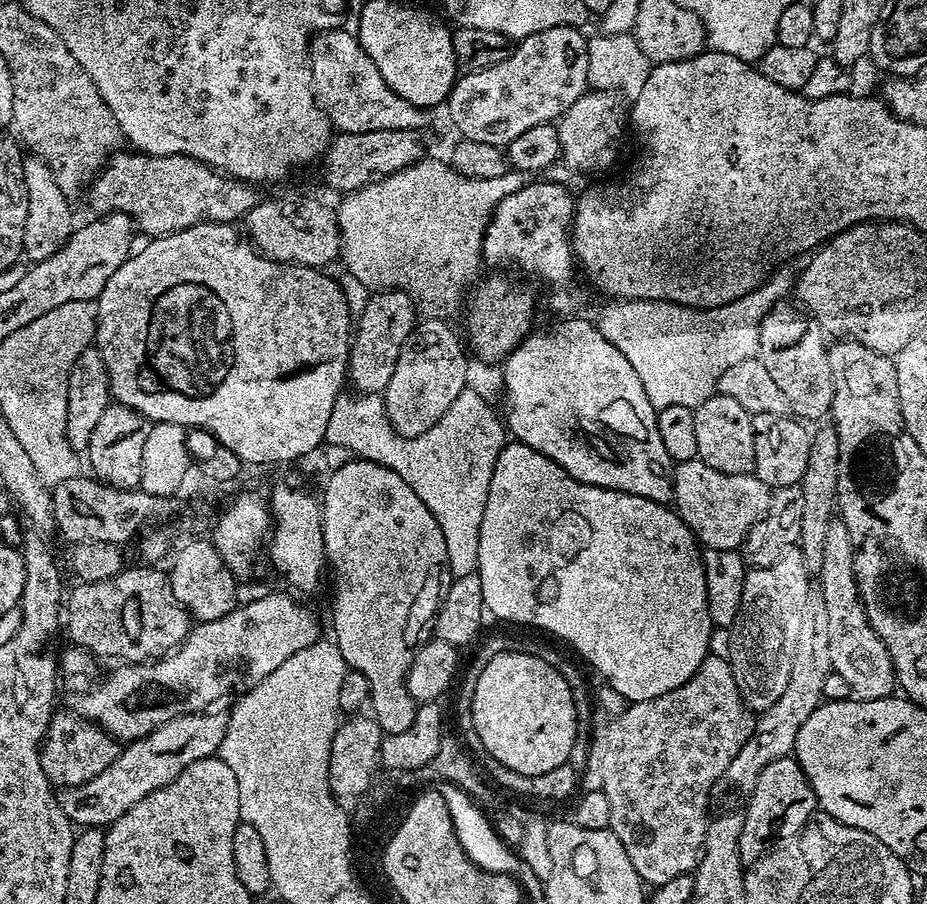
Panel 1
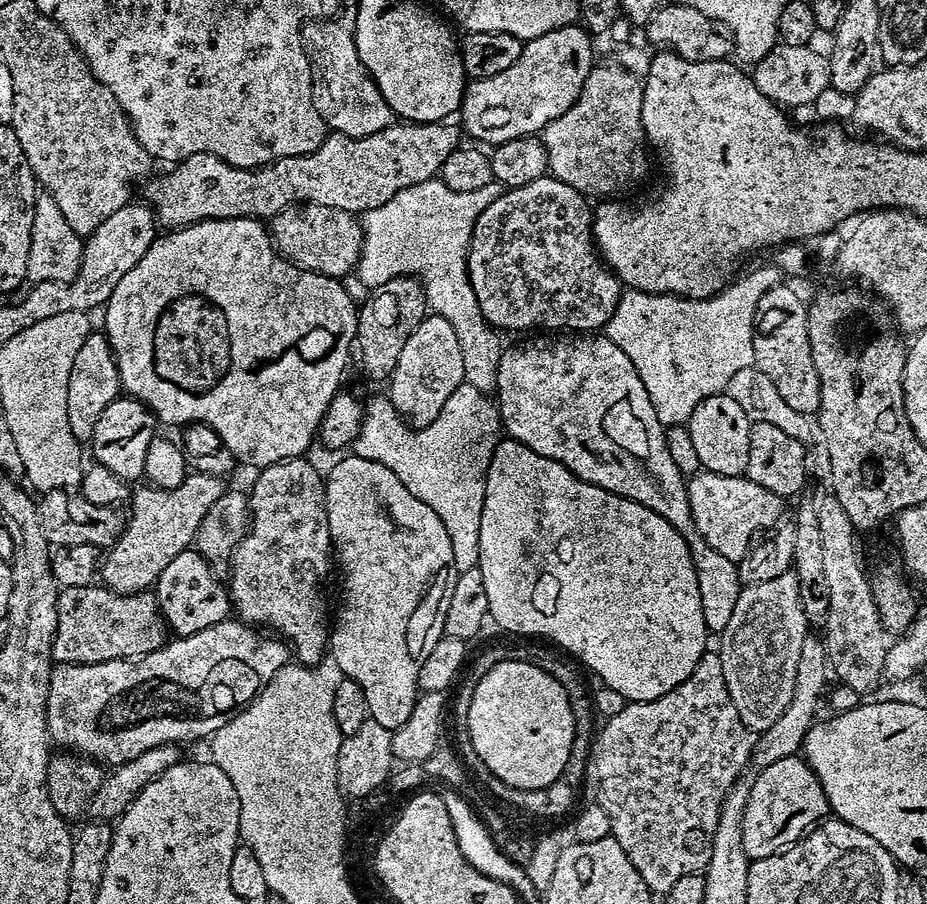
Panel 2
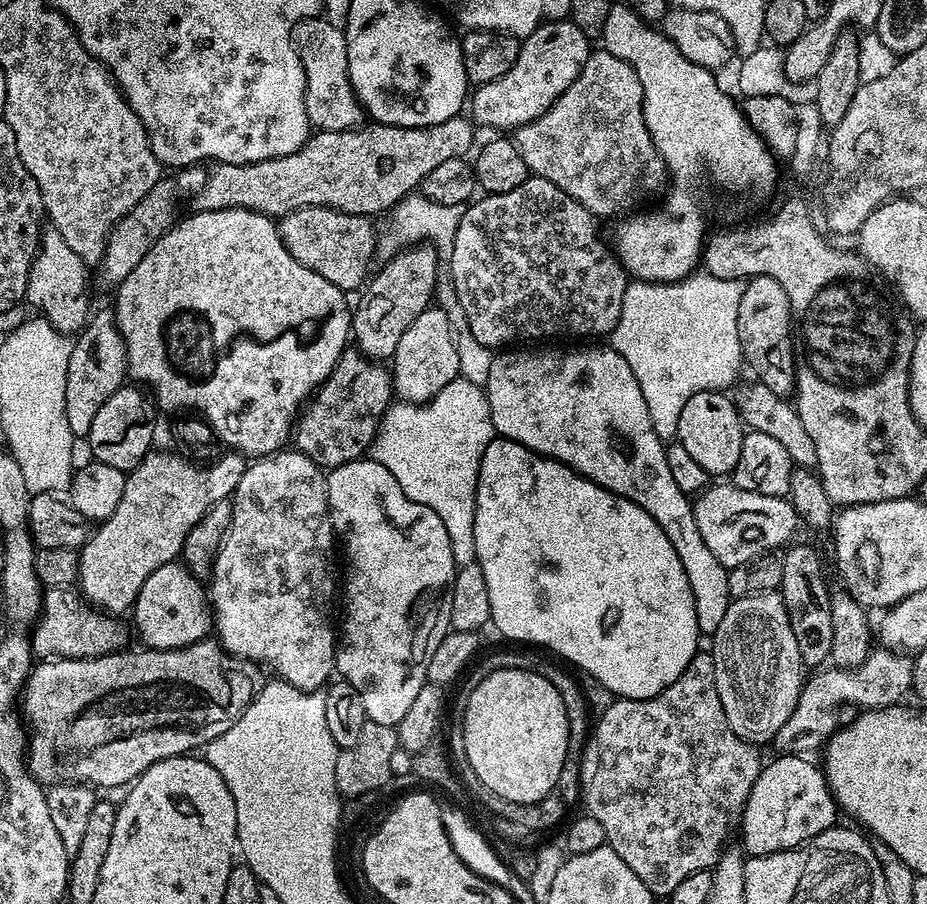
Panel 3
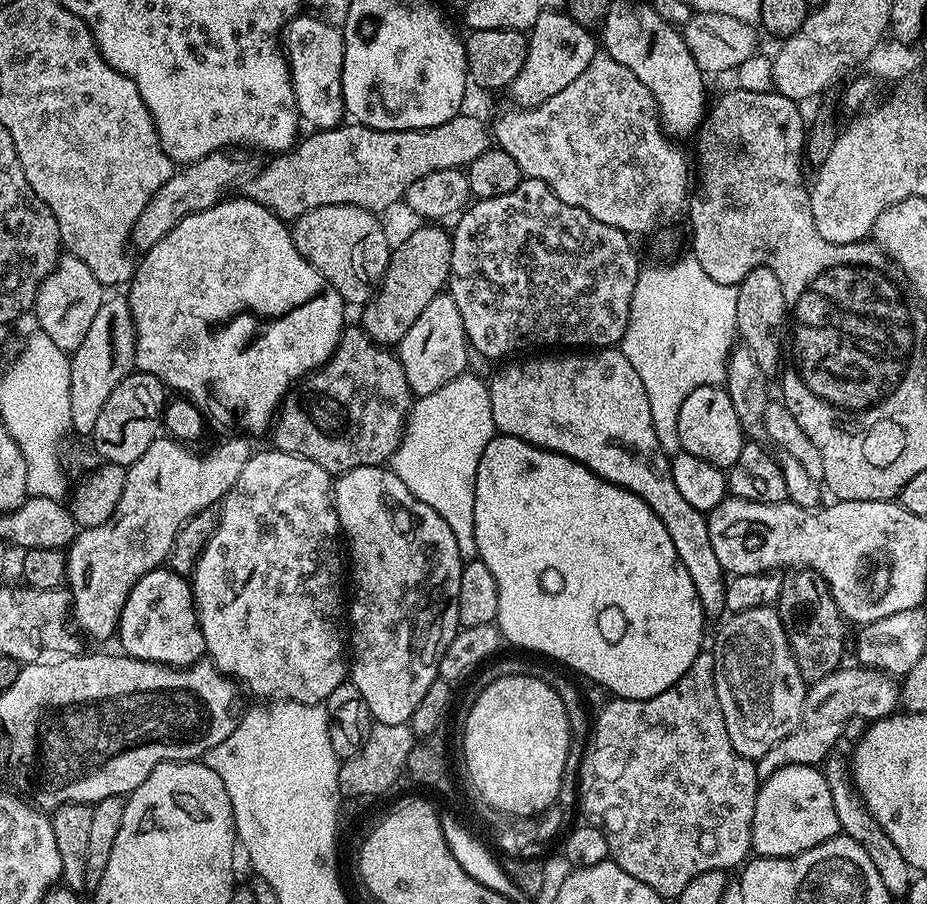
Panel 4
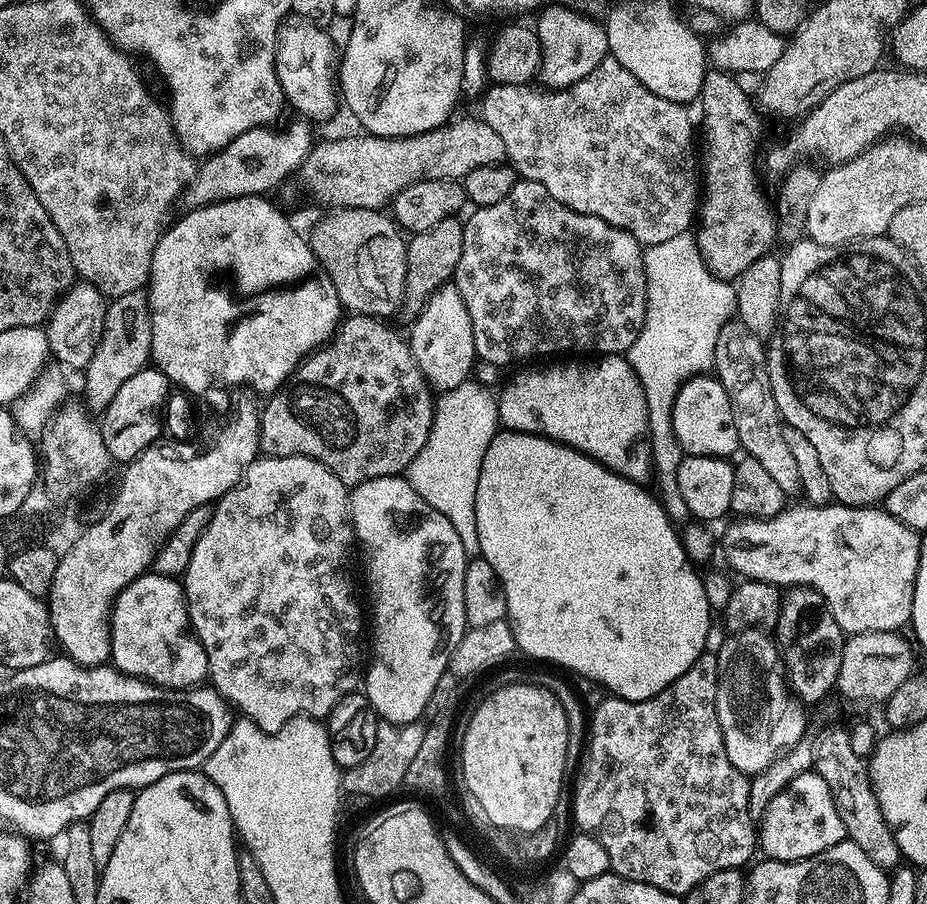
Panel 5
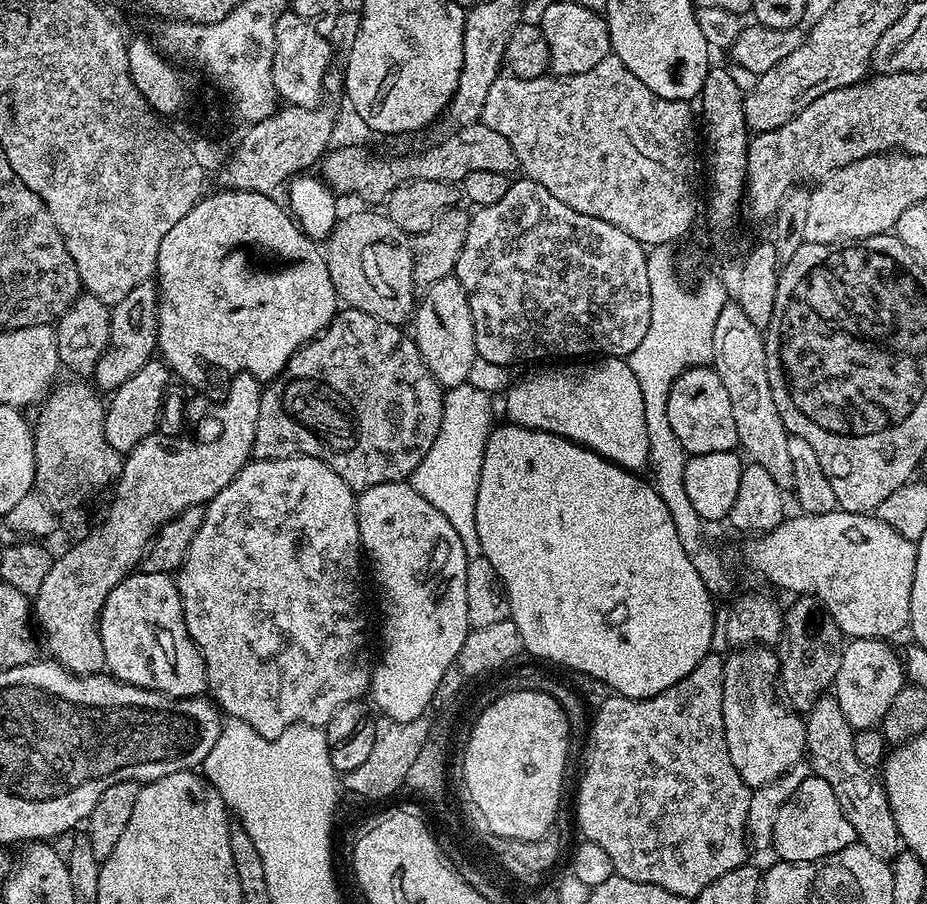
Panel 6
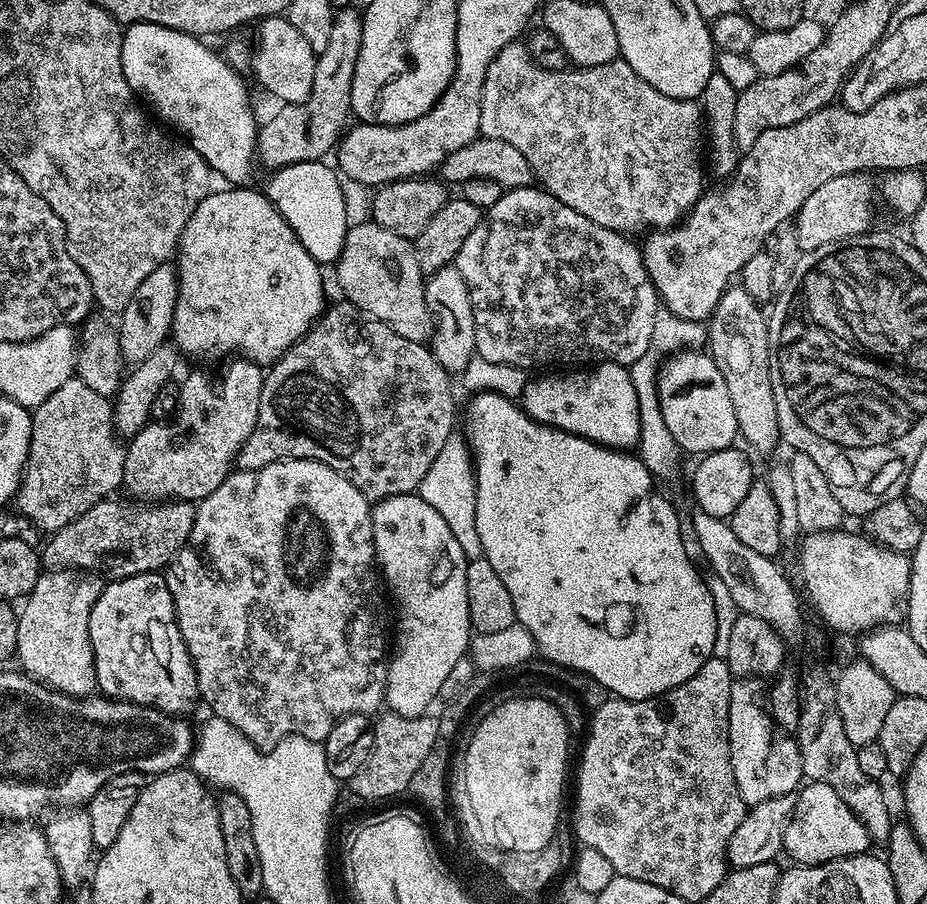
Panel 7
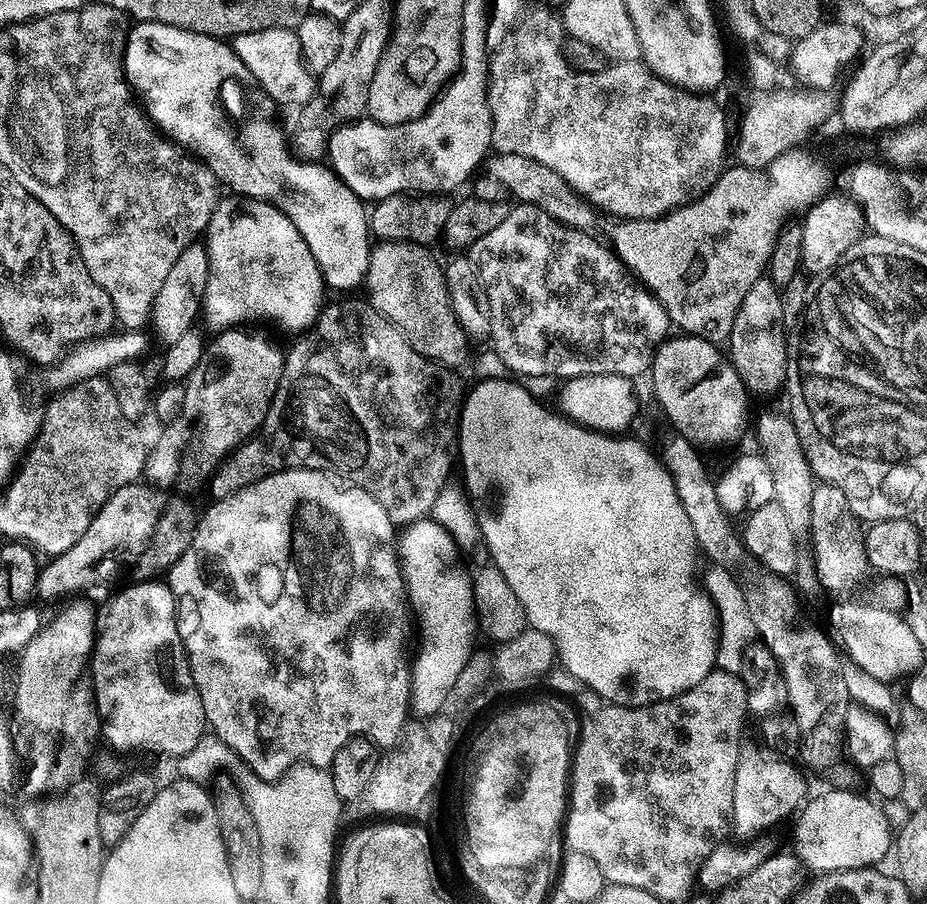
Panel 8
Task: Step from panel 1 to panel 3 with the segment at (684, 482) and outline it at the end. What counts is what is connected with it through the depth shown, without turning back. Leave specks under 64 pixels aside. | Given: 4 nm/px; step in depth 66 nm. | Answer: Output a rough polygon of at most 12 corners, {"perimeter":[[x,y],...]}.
{"perimeter":[[716,482],[698,532],[729,570],[783,549],[801,520],[785,497]]}

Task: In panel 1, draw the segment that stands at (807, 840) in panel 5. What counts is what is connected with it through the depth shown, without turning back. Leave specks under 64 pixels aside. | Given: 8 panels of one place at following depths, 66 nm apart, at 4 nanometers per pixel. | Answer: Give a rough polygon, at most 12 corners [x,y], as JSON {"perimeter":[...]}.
{"perimeter":[[791,755],[758,774],[742,809],[751,866],[809,823],[816,797]]}

